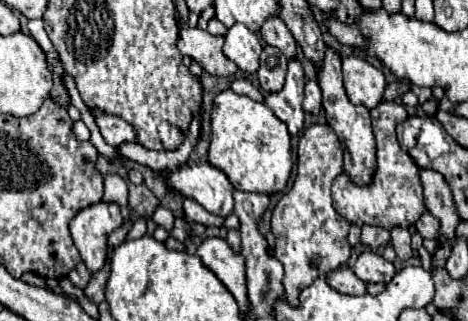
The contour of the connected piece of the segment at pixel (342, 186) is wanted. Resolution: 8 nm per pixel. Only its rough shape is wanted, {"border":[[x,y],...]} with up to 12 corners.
{"border":[[404,105],[372,109],[376,173],[332,183],[334,209],[354,225],[416,223],[426,211],[420,169],[396,139]]}

